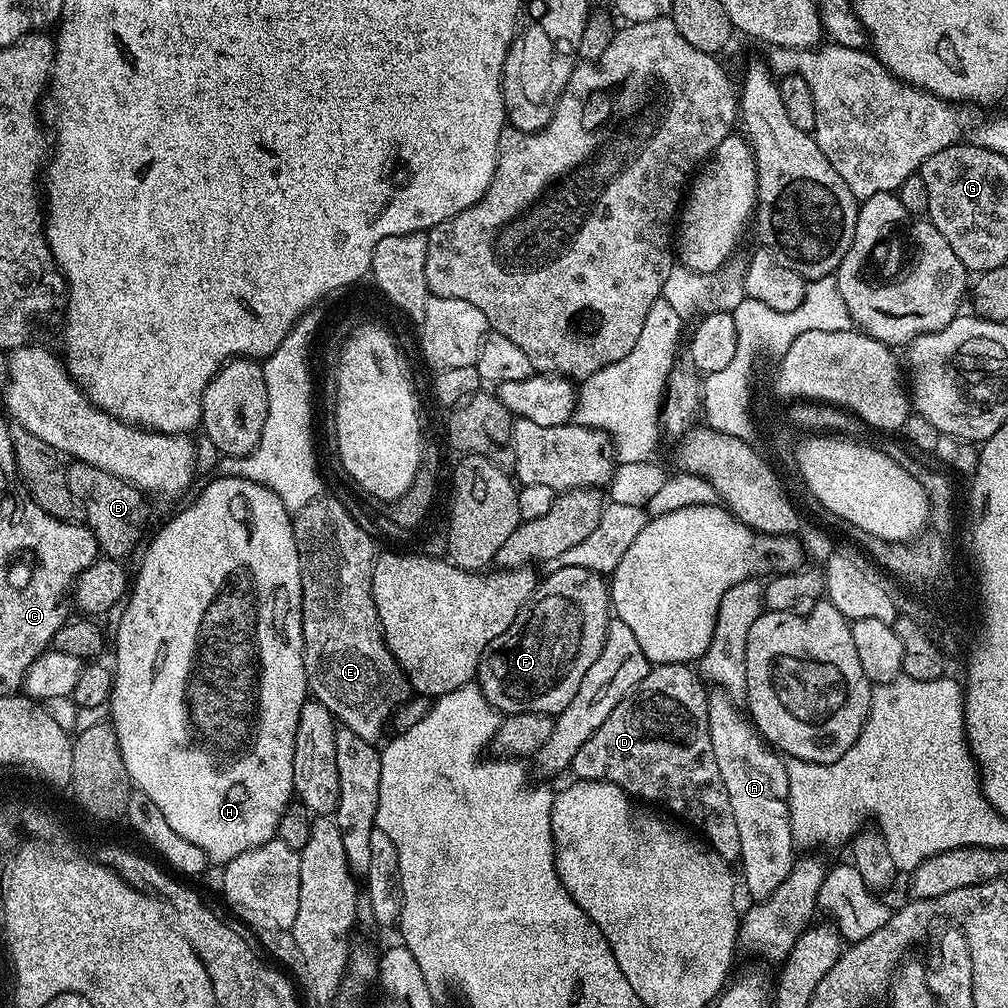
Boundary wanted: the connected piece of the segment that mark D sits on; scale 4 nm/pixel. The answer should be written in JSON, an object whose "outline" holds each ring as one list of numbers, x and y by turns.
{"outline":[[688,664,649,667,639,686,610,710,610,718,594,730,590,739,582,742,570,772,576,780,608,780,629,797,669,808,664,810,673,817,681,816,676,817,681,821,689,820,684,822,722,859,736,862,740,859,738,822,734,822,726,786,722,774,718,774,718,762,714,762,708,729,710,692,703,683,701,673]]}

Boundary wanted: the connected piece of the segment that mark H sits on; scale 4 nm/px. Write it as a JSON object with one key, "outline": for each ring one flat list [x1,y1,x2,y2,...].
{"outline":[[217,475,217,480,212,480,200,493,196,496,196,501,189,508,181,510,177,516,172,516,160,529,156,532,156,537,148,544,148,549,144,552,144,561,140,564,140,573,135,573,134,579,130,584,130,591,126,597,126,603,123,605,124,613,120,616,120,621,116,624,116,664,114,663,114,675,112,678,112,695,110,697,110,709,112,708,112,717,110,723,116,737,118,738,118,746,122,750,122,762,128,771,129,781,142,794,146,794,146,798,150,798,150,802,154,802,154,806,158,806,158,810,162,810,162,814,166,818,166,822,170,822,170,830,174,830,178,834,182,834,182,838,186,838,186,842,194,842,194,846,198,846,208,855,209,861,218,862,217,865,223,866,229,860,234,859,238,854,242,854,251,848,262,846,266,841,273,839,278,826,278,818,282,818,282,814,286,810,286,806,293,803,294,793,294,738,298,730,298,714,302,710,304,701,309,699,308,675,306,674,306,666,304,665,304,623,302,622,302,574,300,573,300,563,298,562,298,546,294,538,294,530,292,529,293,517,290,515,289,505,282,502,282,498,278,498,278,494,274,494,274,490,270,490,266,486,262,486,258,482,250,482,241,476]]}

